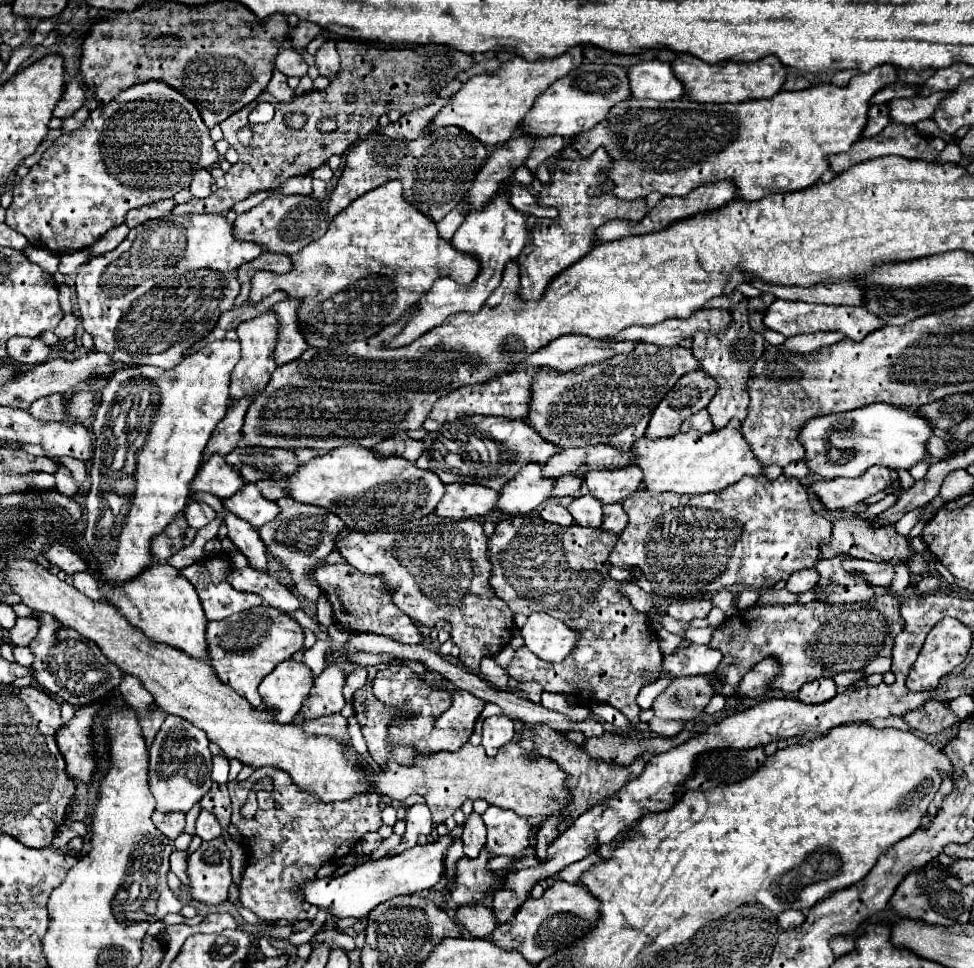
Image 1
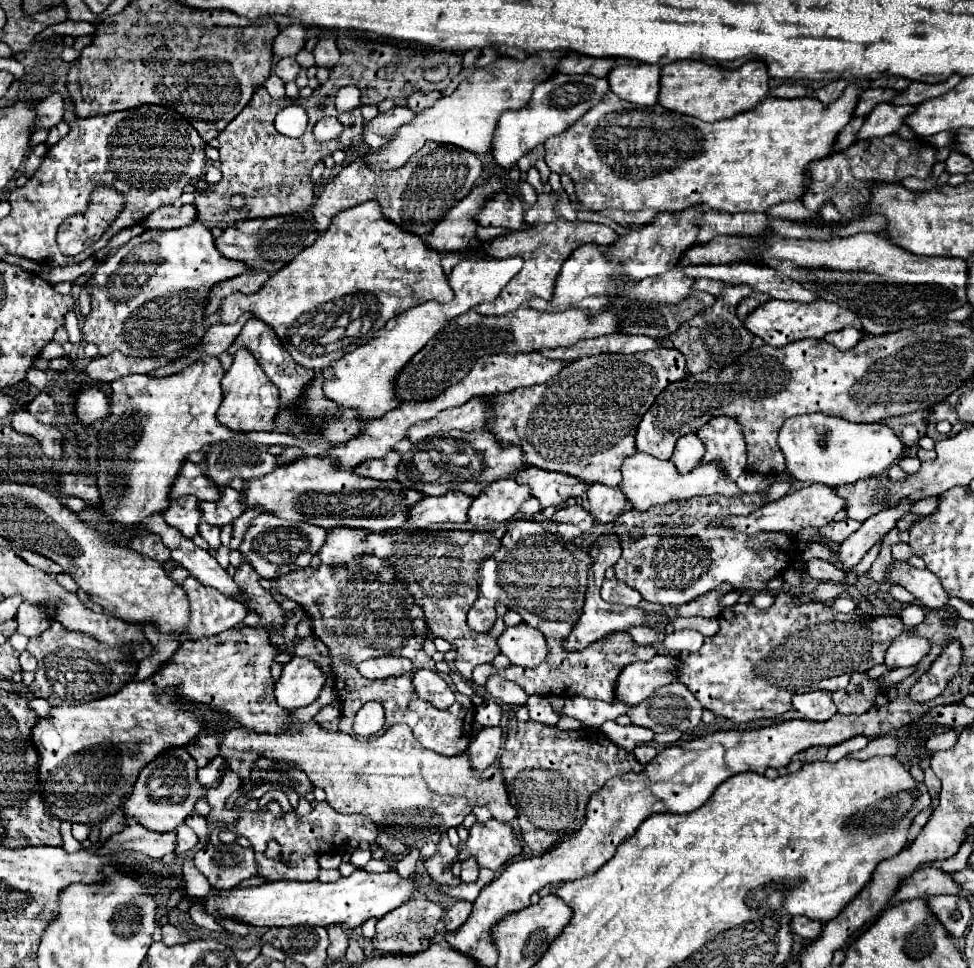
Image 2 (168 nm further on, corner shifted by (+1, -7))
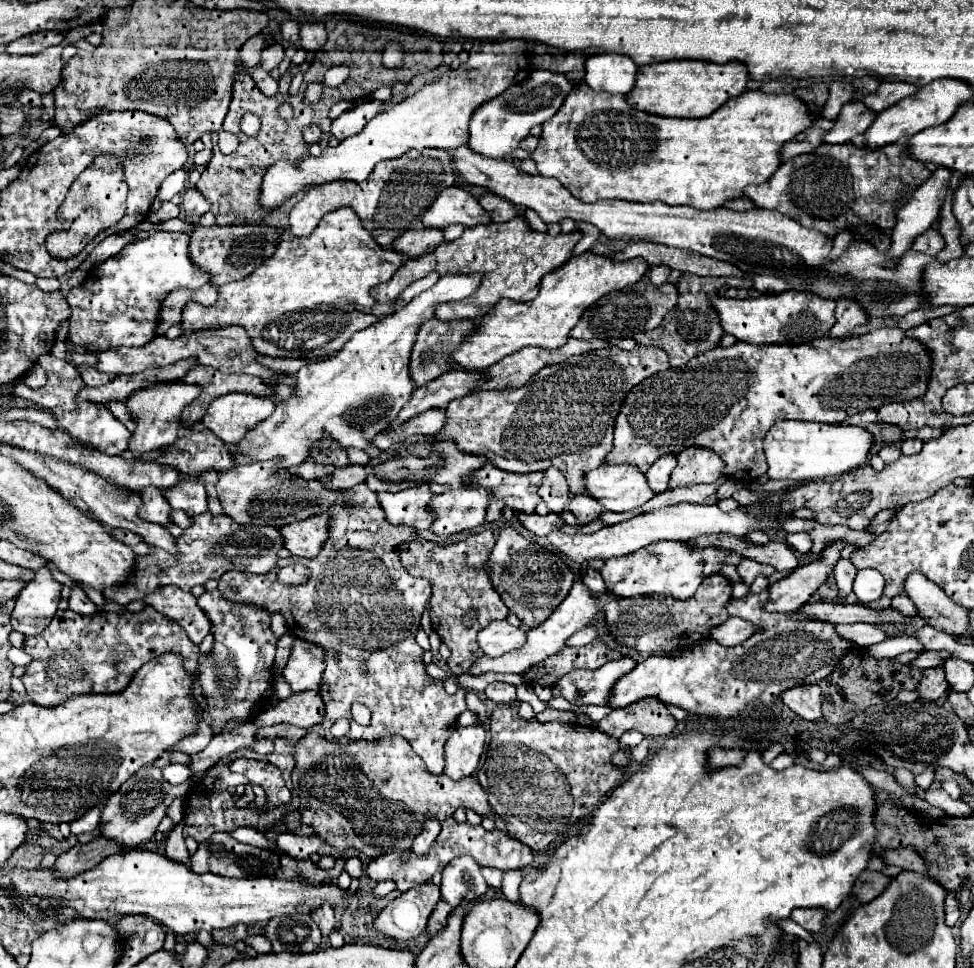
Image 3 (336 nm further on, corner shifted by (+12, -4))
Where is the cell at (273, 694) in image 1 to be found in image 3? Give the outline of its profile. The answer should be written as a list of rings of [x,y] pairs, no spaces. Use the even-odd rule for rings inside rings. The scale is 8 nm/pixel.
[[[297,639],[281,675],[289,683],[291,693],[303,693],[319,689],[323,669],[325,669],[323,649]]]

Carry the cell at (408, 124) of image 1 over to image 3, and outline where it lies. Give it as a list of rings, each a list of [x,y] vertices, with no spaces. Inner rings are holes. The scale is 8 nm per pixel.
[[[369,99],[369,101],[363,101],[363,103],[359,103],[359,105],[355,105],[355,107],[351,107],[349,111],[345,111],[345,113],[341,113],[335,121],[333,121],[333,135],[339,139],[339,141],[343,141],[345,137],[349,137],[349,135],[357,135],[357,133],[361,133],[361,129],[381,111],[381,107],[383,107],[383,101],[379,101],[379,99]]]

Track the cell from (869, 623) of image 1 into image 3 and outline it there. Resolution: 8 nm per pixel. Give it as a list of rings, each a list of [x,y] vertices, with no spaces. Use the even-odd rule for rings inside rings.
[[[769,589],[759,595],[749,593],[725,605],[729,615],[741,617],[757,627],[747,641],[735,647],[723,647],[715,639],[705,639],[673,655],[651,655],[617,681],[611,707],[625,707],[651,695],[667,705],[677,705],[685,711],[717,719],[753,717],[773,705],[783,691],[795,685],[815,685],[829,677],[853,643],[837,633],[833,633],[829,641],[821,641],[815,637],[815,627],[831,627],[831,623],[803,617],[801,609],[793,613],[769,613],[765,611],[767,601]]]

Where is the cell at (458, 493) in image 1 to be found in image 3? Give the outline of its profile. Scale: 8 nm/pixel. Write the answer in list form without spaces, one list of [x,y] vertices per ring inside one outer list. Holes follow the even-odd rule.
[[[429,485],[403,489],[397,493],[379,493],[381,507],[387,521],[393,525],[409,525],[415,529],[429,529],[435,521],[435,513],[427,507],[435,497]]]

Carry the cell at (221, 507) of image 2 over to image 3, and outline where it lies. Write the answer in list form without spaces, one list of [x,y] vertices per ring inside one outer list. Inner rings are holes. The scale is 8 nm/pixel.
[[[181,481],[177,489],[165,489],[165,497],[169,497],[169,505],[173,509],[183,509],[189,517],[201,515],[207,511],[207,491],[203,481]]]

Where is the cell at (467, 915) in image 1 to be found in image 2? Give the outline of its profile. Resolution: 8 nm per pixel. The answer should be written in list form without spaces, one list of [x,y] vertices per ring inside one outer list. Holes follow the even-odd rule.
[[[454,902],[444,916],[446,930],[458,930],[468,920],[470,910],[472,910],[472,902]]]

